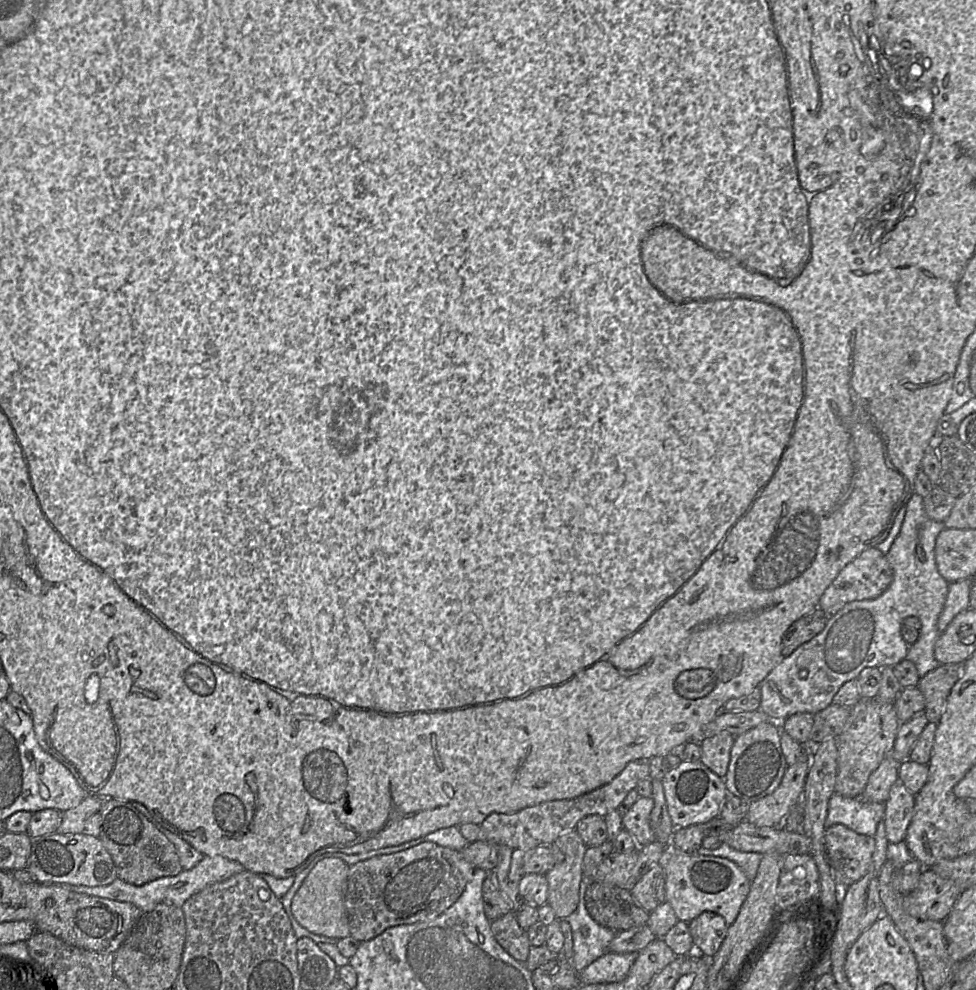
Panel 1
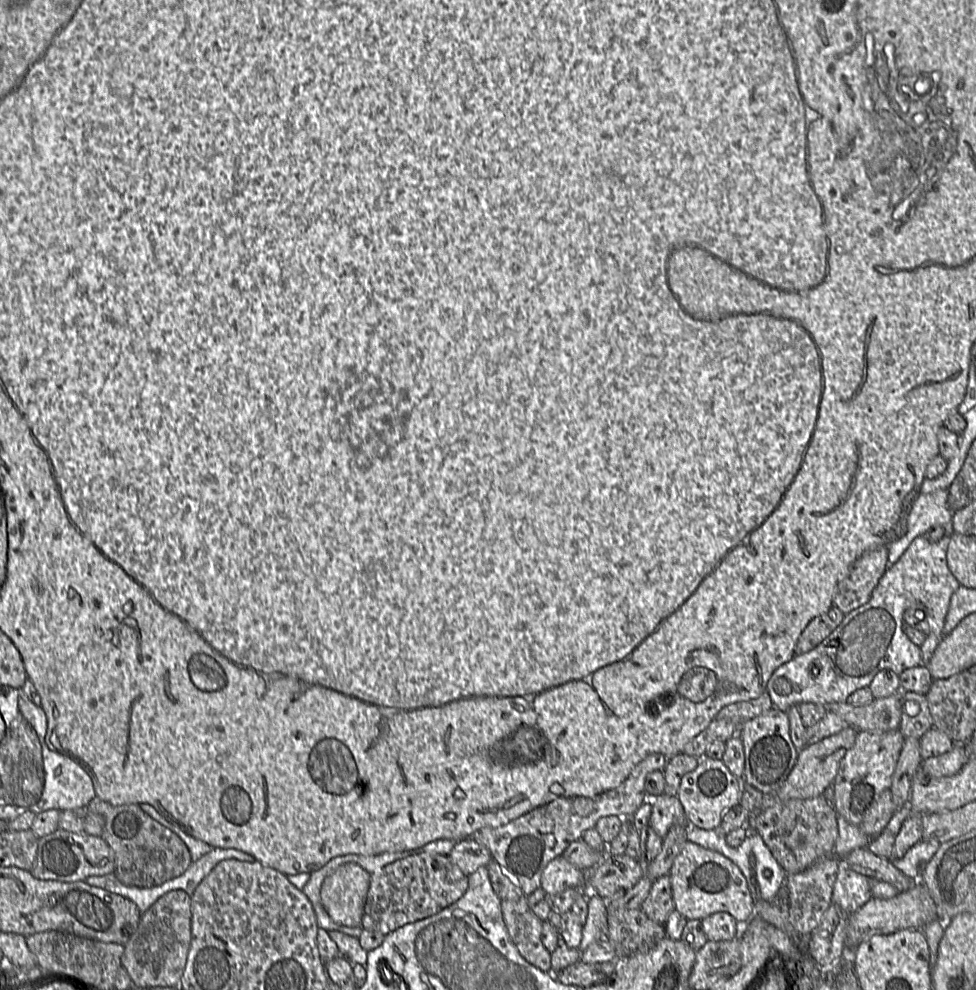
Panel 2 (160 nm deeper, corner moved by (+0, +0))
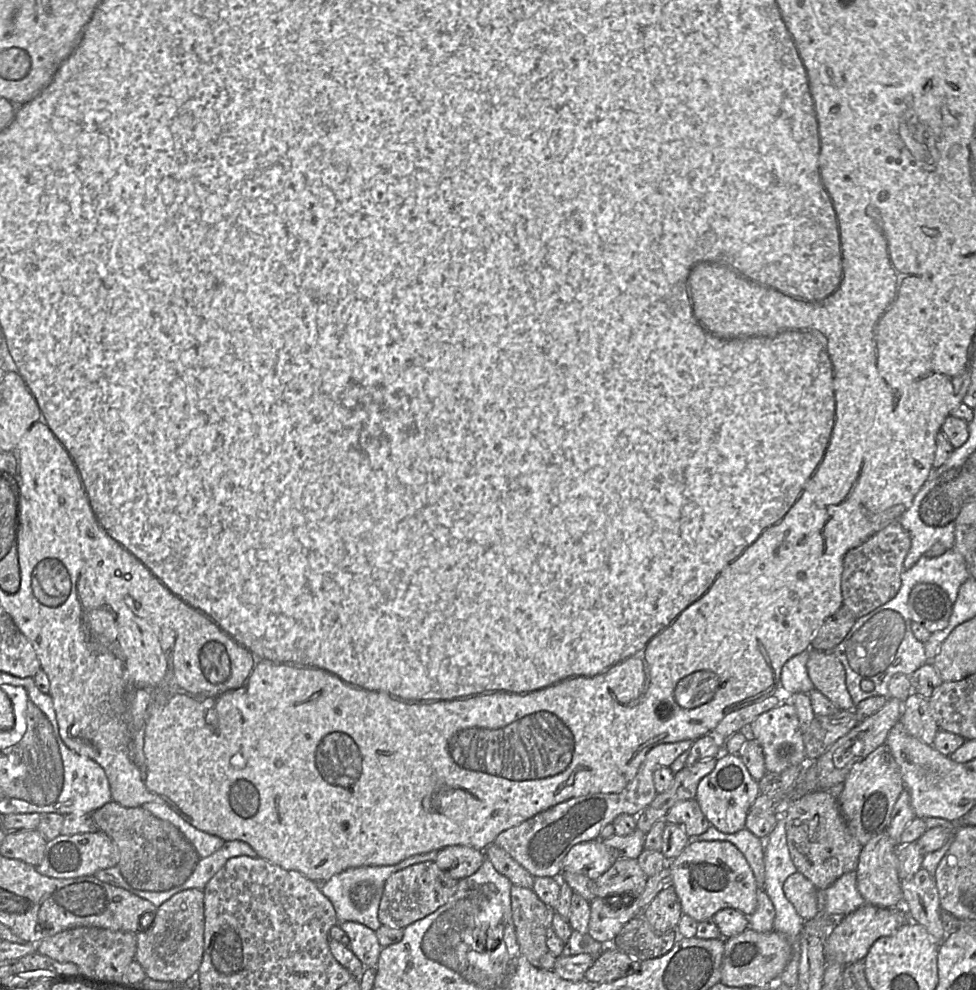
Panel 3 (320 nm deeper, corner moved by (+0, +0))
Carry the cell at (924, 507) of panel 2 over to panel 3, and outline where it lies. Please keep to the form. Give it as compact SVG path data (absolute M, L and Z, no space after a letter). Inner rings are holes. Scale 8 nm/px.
M951 469L936 479L928 479L915 495L911 506L900 517L899 523L909 533L911 547L904 560L904 570L913 567L916 562L936 543L942 544L946 550L954 548L955 522L943 527L926 525L920 517L920 505L925 496L935 487L939 487L957 477L959 469Z

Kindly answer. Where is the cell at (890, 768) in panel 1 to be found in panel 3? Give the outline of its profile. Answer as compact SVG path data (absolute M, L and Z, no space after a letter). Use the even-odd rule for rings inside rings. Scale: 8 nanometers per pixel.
M887 832L872 838L862 847L859 863L855 870L857 888L866 904L883 908L898 908L903 904L901 880L898 875L898 847Z

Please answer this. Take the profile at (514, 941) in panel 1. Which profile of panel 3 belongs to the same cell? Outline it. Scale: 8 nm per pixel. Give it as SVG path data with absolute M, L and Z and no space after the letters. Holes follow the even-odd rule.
M512 885L512 919L520 951L535 967L553 970L556 957L546 944L546 932L552 925L554 908L542 902L531 889Z

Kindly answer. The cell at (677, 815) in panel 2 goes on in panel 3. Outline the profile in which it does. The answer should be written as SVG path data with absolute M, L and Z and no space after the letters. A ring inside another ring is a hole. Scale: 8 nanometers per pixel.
M695 799L675 804L668 811L664 820L667 823L682 826L691 839L697 838L711 827Z

